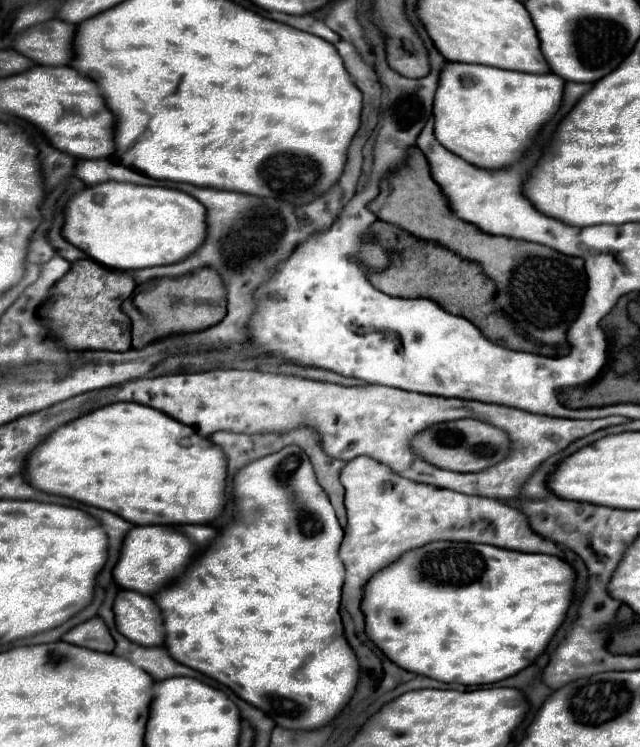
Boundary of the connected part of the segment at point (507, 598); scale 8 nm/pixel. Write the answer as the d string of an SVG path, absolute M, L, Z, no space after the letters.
M433 542L377 572L365 586L361 608L369 638L397 666L441 682L479 686L515 676L547 650L573 602L575 580L575 570L557 556L501 550L489 544Z

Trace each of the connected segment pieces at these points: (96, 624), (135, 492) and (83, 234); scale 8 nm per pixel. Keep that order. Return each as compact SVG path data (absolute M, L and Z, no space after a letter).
M91 618L91 620L75 626L73 630L69 630L63 636L63 640L77 644L77 646L97 650L97 652L113 652L113 648L115 648L115 640L109 634L109 628L101 618Z
M135 402L111 404L111 406L93 410L91 414L81 416L81 418L77 418L77 420L61 426L57 432L53 432L53 436L49 436L49 440L45 440L43 444L37 446L37 452L33 452L29 456L27 478L29 478L31 484L35 484L43 492L61 494L61 496L79 500L83 504L109 510L109 512L125 518L131 524L207 524L207 522L215 520L223 512L223 508L225 508L225 478L227 478L227 468L225 468L225 454L221 452L221 448L217 448L217 444L213 444L209 438L199 436L193 428L189 428L185 424L177 424L177 420L173 420L165 412L159 412L159 410L153 410L149 406L135 404Z
M125 182L95 184L69 200L65 210L63 238L109 268L139 270L175 264L177 260L185 260L185 256L197 252L197 248L201 248L201 244L205 242L205 206L193 196L173 188L135 186Z

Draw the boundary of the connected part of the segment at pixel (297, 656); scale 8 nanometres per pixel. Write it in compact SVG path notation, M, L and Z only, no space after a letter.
M289 444L289 446L281 448L277 454L259 458L259 460L247 464L245 468L241 468L235 476L235 502L237 502L237 510L239 510L237 516L239 518L235 518L227 528L221 530L219 538L203 552L203 556L199 556L189 566L189 570L179 580L175 580L169 588L165 588L163 592L159 592L155 596L155 600L163 612L163 618L165 618L167 650L177 662L181 662L197 672L203 672L209 678L229 686L239 698L243 698L245 702L249 702L249 704L257 706L259 710L263 710L265 714L269 714L279 728L317 730L317 728L333 722L333 718L337 718L337 714L353 698L357 684L359 684L359 660L345 640L343 622L339 616L341 588L345 582L345 564L339 558L343 530L335 518L335 510L333 510L327 494L323 492L323 488L315 480L315 472L313 472L309 458L295 444Z

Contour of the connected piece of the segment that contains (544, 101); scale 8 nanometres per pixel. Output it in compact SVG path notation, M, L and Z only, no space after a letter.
M447 62L445 72L441 72L439 88L435 96L435 138L449 148L453 154L469 160L469 164L477 164L477 168L485 170L501 170L517 164L523 154L533 146L533 140L545 128L547 122L559 112L563 100L565 80L557 74L525 74L501 68L489 68L479 64L457 64Z

